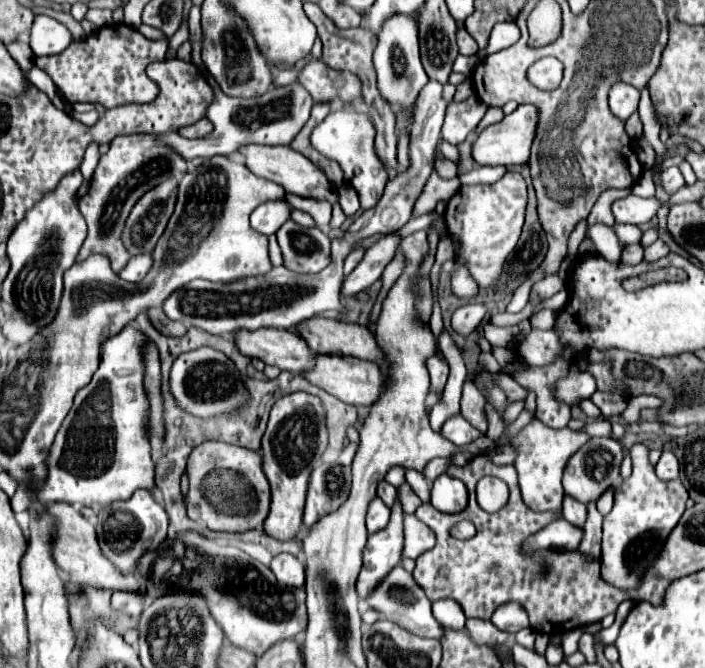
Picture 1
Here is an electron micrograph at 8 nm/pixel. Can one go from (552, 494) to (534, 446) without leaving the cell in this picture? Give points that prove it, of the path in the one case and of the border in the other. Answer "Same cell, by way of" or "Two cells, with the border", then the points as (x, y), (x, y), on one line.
Same cell, by way of (552, 471)

